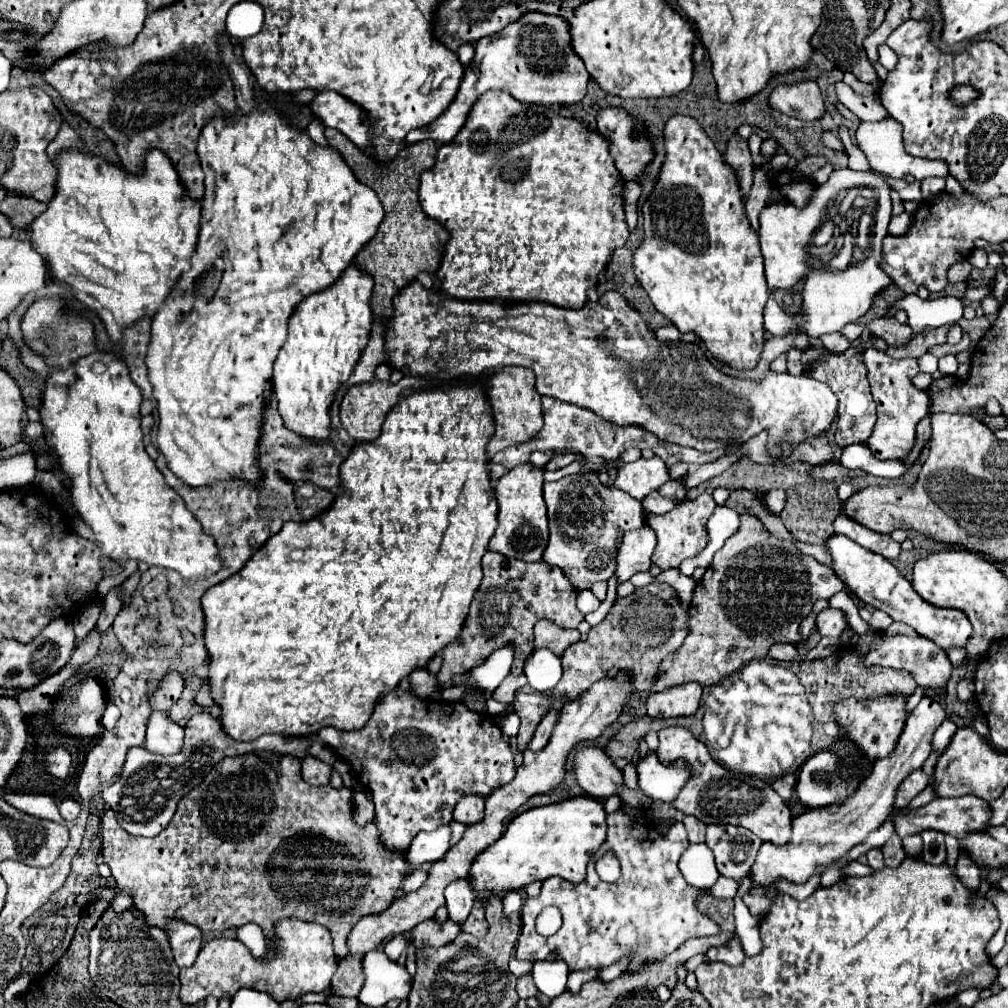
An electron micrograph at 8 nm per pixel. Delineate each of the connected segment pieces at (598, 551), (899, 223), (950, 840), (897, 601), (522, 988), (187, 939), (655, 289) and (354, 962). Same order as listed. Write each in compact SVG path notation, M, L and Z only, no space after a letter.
M577 473L563 477L553 483L543 485L543 497L549 511L549 543L543 553L543 561L549 565L557 565L571 579L575 589L589 589L595 581L607 581L617 567L617 535L619 531L627 531L633 527L633 511L639 515L639 501L635 501L629 493L623 493L615 487L607 487L599 481L597 473Z
M901 213L901 215L897 215L897 217L891 219L889 233L891 235L903 235L909 229L909 225L911 225L911 215L909 213Z
M945 834L945 843L947 847L946 862L950 867L954 868L959 855L958 839L951 837L949 834Z
M833 533L827 537L825 547L833 559L831 569L835 575L845 583L845 587L855 593L863 603L885 611L891 615L893 621L903 621L911 625L919 635L933 639L943 651L949 647L965 647L967 639L971 637L971 623L967 621L967 615L959 609L937 609L929 603L925 603L913 589L913 585L891 565L891 561L863 549L859 543L851 541L849 537L841 537Z
M525 973L525 975L521 975L521 977L517 979L517 993L519 993L521 999L535 997L535 995L539 993L537 987L535 987L535 983L533 983L533 975L531 975L531 973Z
M167 921L163 931L173 949L175 963L179 967L189 967L201 949L201 929L195 929L195 925L187 925L185 921Z
M671 117L663 131L663 143L665 161L661 165L659 179L641 207L645 239L633 253L633 273L647 291L655 309L671 319L681 333L697 333L697 337L719 361L737 369L751 369L759 361L765 339L763 307L769 291L763 275L759 237L745 213L739 181L735 171L725 165L725 159L717 151L715 143L693 117Z
M347 955L341 959L333 979L331 979L331 993L341 997L357 997L361 985L363 985L363 973L361 973L361 959L363 955Z

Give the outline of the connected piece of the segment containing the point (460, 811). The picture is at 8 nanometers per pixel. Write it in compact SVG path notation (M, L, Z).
M467 795L457 801L457 807L453 811L453 819L459 823L471 825L471 823L481 821L483 813L485 813L485 799L475 797L475 795Z

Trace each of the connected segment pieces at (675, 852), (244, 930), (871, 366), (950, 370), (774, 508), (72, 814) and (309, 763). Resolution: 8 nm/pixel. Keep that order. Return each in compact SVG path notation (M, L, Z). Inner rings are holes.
M623 809L607 815L607 843L603 845L603 851L611 851L617 855L621 863L621 877L615 883L605 883L599 879L595 871L595 859L587 867L587 877L581 883L571 885L569 881L563 881L559 877L549 877L543 881L541 893L537 897L529 897L523 903L521 909L521 935L519 935L519 947L517 951L525 951L525 945L535 945L533 951L555 951L559 959L569 963L569 969L591 969L591 967L607 967L615 963L623 955L639 955L639 965L661 959L667 953L671 953L677 945L681 945L685 939L701 937L707 929L707 917L695 909L695 897L699 895L699 889L691 887L679 873L677 861L683 855L683 851L689 847L687 831L683 823L671 823L665 831L659 831L655 823L643 825L643 815L629 815ZM547 905L559 907L563 915L563 925L559 933L551 937L543 937L535 931L535 919Z
M247 923L237 929L237 939L241 939L255 957L261 957L265 953L265 939L263 939L263 929L255 923Z
M875 347L865 349L863 363L871 385L871 395L877 405L877 423L867 441L877 459L905 459L915 443L915 425L927 415L927 393L913 385L913 377L919 373L919 361L915 357L893 359L885 351Z
M953 353L939 359L939 371L943 375L955 375L957 367L959 367L959 361L957 361L957 355L953 355Z
M771 489L771 491L765 495L765 499L767 499L767 505L769 505L771 513L779 515L781 509L784 508L787 493L783 489Z
M65 799L63 803L61 803L61 815L63 815L63 819L67 819L67 821L71 821L71 819L75 819L77 815L79 815L79 803L75 801L75 799Z
M307 755L303 759L303 779L311 785L327 785L331 777L331 767L317 757Z

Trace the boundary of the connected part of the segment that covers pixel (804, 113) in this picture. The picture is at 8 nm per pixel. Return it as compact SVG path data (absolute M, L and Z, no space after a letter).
M815 79L799 81L793 85L777 85L771 93L769 103L783 115L801 121L821 119L825 113L825 101Z

